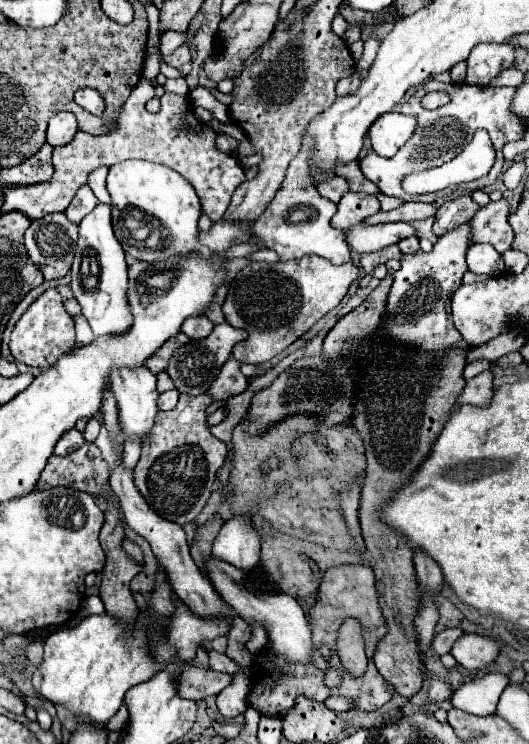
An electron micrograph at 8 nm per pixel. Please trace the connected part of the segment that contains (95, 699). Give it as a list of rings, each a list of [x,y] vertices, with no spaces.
[[[149,610],[139,612],[135,624],[123,624],[115,616],[103,612],[87,616],[71,630],[65,628],[53,632],[45,640],[45,658],[33,674],[37,694],[53,704],[69,708],[75,716],[83,716],[97,726],[105,726],[105,722],[115,716],[123,704],[125,692],[131,686],[149,680],[163,668],[153,660],[147,644],[147,614]]]

